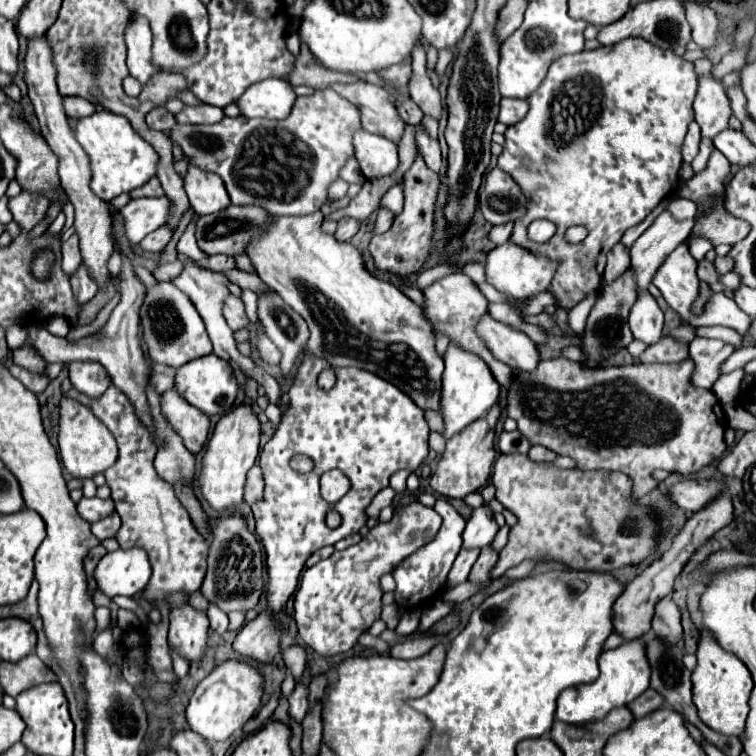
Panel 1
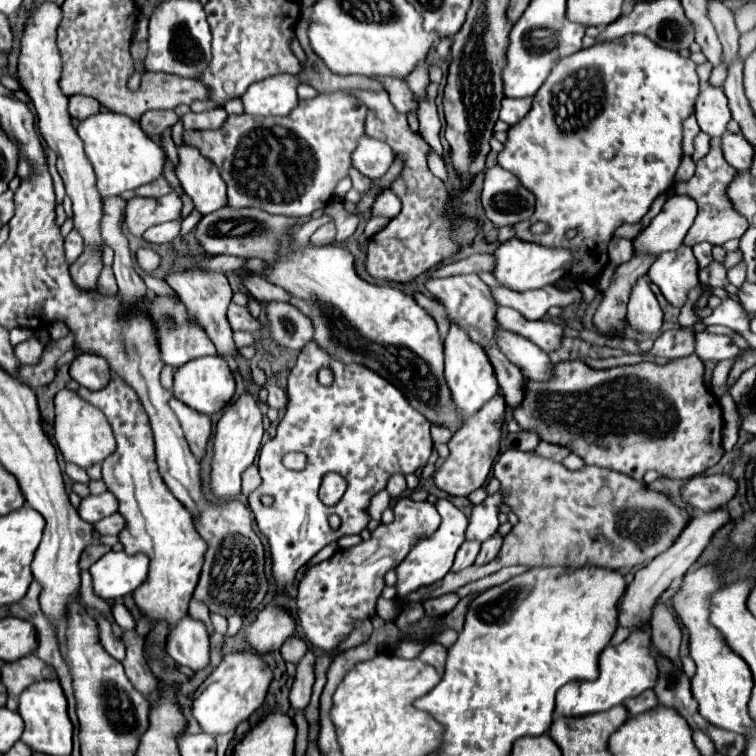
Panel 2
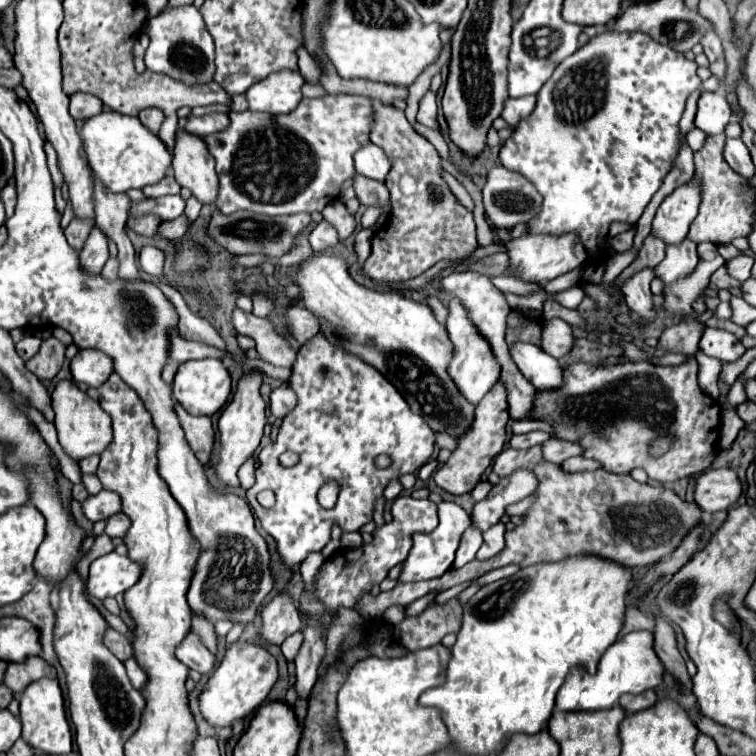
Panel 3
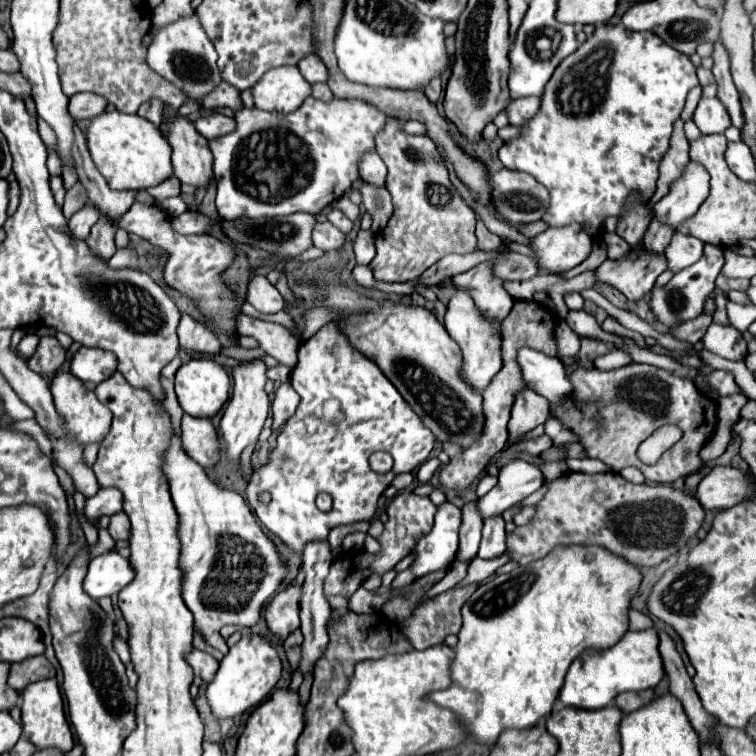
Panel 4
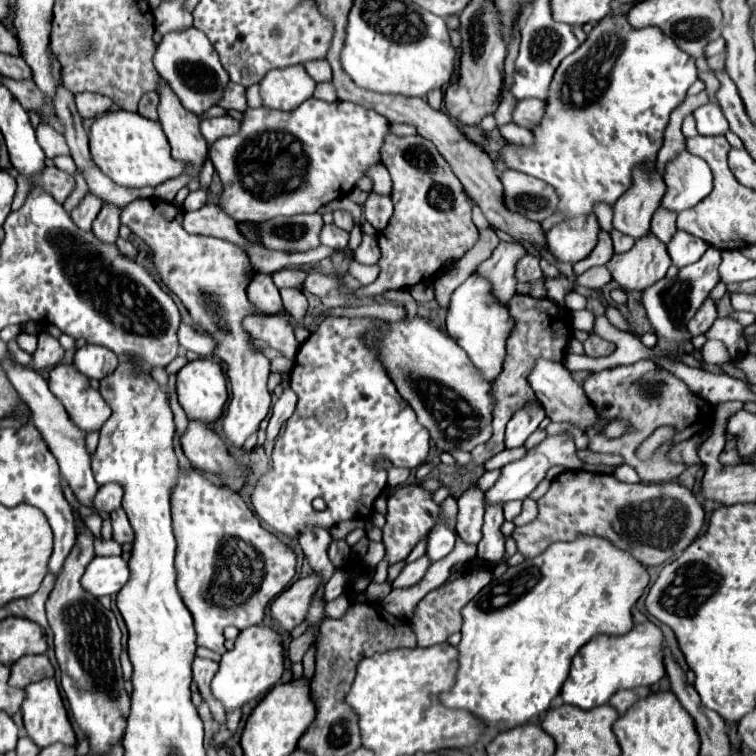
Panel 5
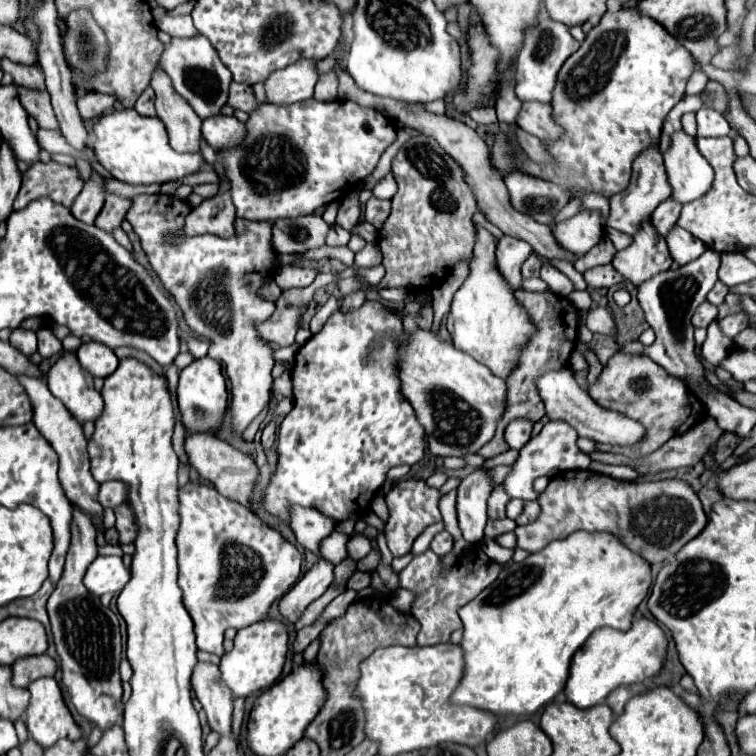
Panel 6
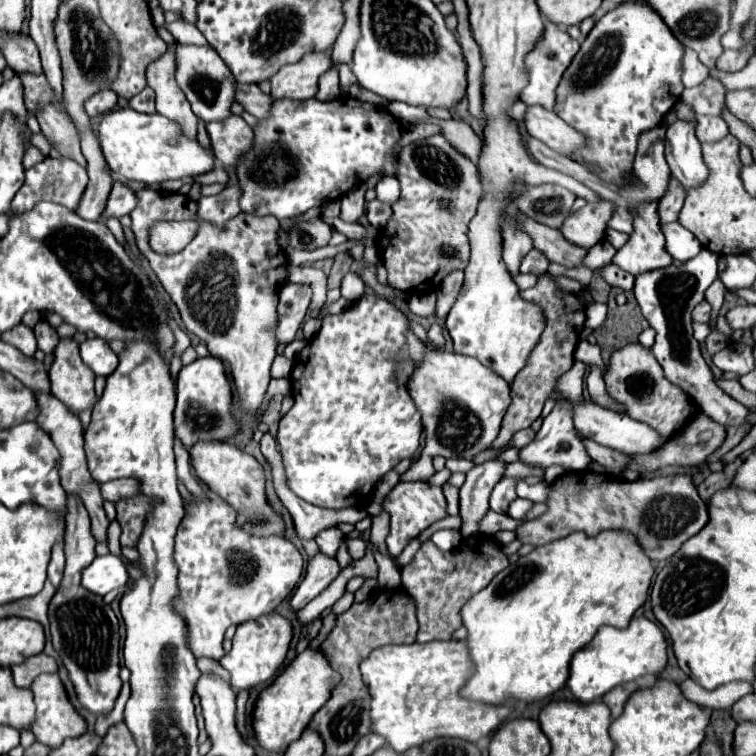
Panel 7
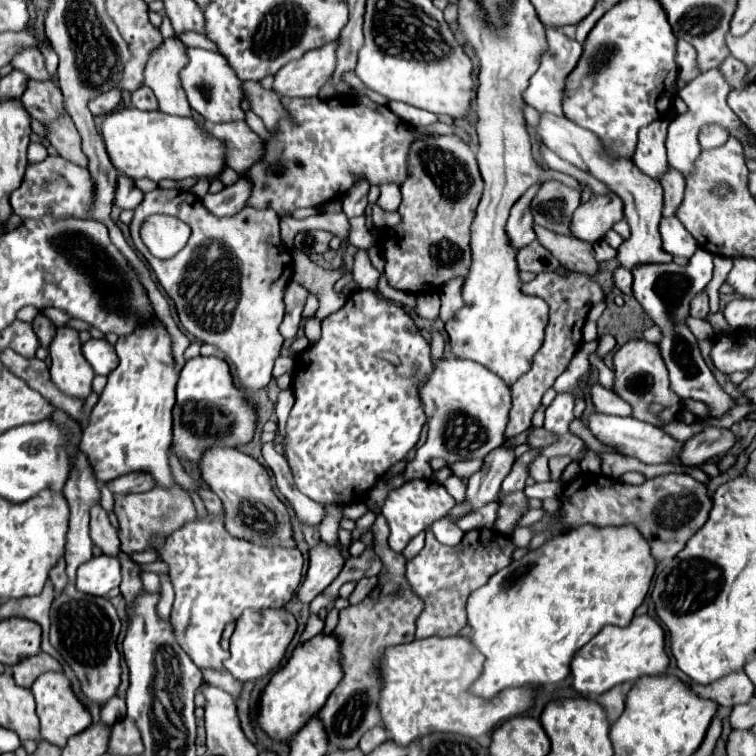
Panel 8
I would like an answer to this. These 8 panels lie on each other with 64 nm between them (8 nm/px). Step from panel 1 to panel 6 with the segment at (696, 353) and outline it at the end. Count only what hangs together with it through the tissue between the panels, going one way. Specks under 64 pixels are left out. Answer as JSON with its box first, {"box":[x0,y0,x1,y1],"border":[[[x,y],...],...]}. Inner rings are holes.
{"box":[718,312,748,340],"border":[[[738,312],[738,314],[732,314],[732,316],[720,318],[718,326],[724,332],[724,336],[728,336],[728,338],[734,340],[748,326],[748,314],[746,312]]]}

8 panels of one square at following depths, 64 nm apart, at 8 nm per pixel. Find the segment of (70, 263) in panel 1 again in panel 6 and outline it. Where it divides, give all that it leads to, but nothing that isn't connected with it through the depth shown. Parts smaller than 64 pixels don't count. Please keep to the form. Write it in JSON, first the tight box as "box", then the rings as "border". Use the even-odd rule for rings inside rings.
{"box":[72,172,104,224],"border":[[[92,172],[90,182],[84,184],[82,192],[72,204],[72,216],[84,224],[94,224],[98,212],[102,210],[104,204],[104,192],[100,192],[100,180],[96,180],[96,172]]]}

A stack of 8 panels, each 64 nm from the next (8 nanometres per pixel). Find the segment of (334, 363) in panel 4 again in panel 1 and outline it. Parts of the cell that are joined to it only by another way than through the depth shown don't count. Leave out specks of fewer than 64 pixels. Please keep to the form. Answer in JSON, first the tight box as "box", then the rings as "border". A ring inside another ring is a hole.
{"box":[252,356,428,618],"border":[[[304,356],[288,392],[290,406],[284,412],[276,434],[262,448],[262,454],[260,454],[260,468],[264,472],[266,488],[264,488],[264,500],[256,502],[252,506],[252,512],[256,520],[258,542],[264,546],[264,552],[266,552],[266,566],[268,566],[266,606],[268,606],[268,612],[276,618],[284,610],[290,596],[296,592],[298,578],[304,570],[306,558],[318,548],[332,546],[344,536],[358,532],[368,520],[366,516],[368,504],[382,488],[388,486],[388,478],[396,470],[402,470],[402,468],[416,470],[428,456],[428,424],[424,420],[424,412],[412,402],[410,396],[406,396],[402,390],[398,390],[390,382],[378,378],[376,374],[370,374],[358,368],[336,368],[334,388],[322,390],[316,380],[324,368],[328,368],[324,360],[308,360],[308,356]],[[296,454],[306,454],[308,458],[314,460],[314,470],[310,474],[300,474],[290,468],[290,460]],[[332,468],[342,470],[352,484],[350,492],[344,498],[340,498],[336,504],[328,504],[320,496],[320,476]],[[328,508],[334,508],[342,516],[342,524],[336,530],[330,530],[324,522]]]}

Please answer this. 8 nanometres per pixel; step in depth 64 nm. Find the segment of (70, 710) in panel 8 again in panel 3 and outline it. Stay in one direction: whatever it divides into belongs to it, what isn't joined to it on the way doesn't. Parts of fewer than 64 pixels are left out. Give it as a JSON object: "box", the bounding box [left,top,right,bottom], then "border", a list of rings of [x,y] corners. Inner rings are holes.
{"box":[20,680,72,754],"border":[[[36,680],[20,696],[20,720],[22,738],[36,750],[44,754],[70,754],[72,752],[72,730],[64,710],[64,698],[58,680]]]}

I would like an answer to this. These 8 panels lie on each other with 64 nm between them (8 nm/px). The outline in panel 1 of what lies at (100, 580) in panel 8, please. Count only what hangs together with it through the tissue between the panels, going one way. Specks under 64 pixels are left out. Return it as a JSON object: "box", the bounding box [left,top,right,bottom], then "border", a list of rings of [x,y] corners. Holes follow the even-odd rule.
{"box":[94,548,152,596],"border":[[[118,548],[98,562],[94,576],[106,596],[136,596],[148,586],[152,568],[142,548]]]}

